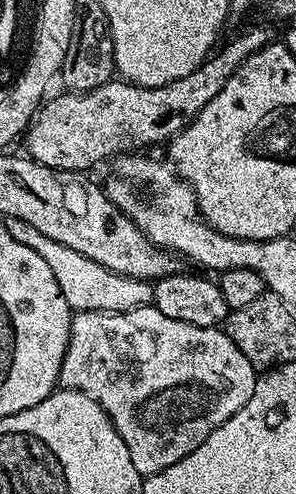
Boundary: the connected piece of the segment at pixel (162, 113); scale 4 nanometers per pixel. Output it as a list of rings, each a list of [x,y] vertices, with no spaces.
[[[249,26],[226,46],[218,45],[191,76],[175,80],[170,86],[135,86],[124,80],[110,80],[99,88],[60,92],[33,115],[23,135],[24,153],[47,168],[89,172],[104,158],[112,159],[120,152],[137,152],[145,148],[141,146],[168,143],[184,126],[190,126],[197,119],[199,112],[219,94],[223,84],[231,80],[247,56],[273,41],[271,27]]]

